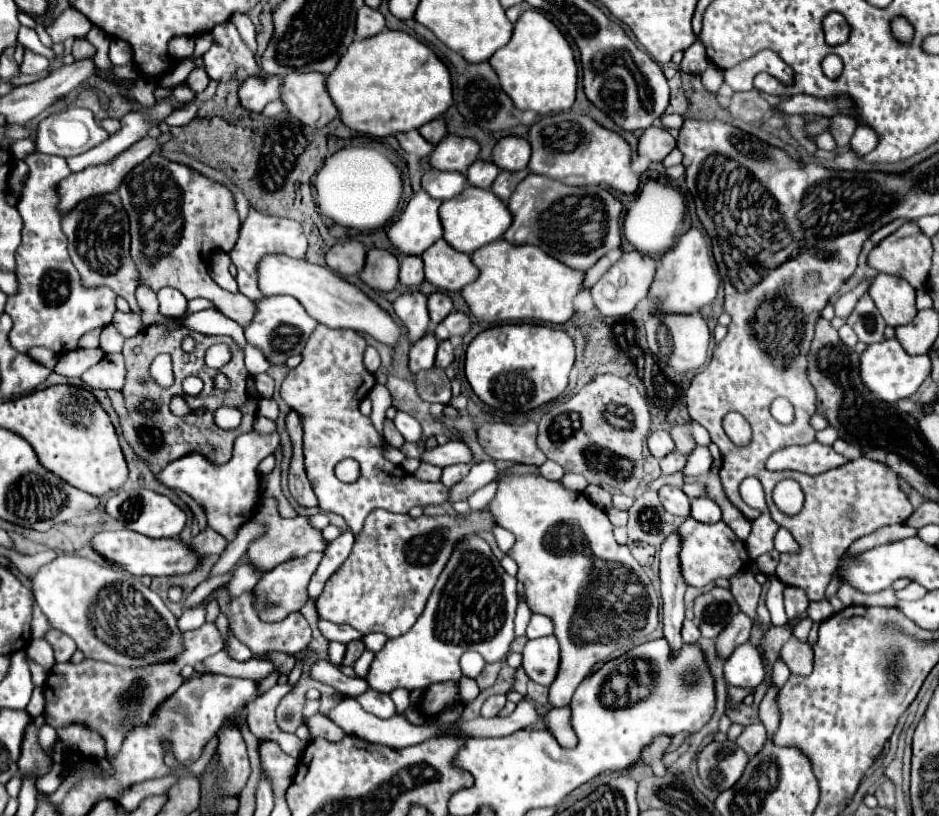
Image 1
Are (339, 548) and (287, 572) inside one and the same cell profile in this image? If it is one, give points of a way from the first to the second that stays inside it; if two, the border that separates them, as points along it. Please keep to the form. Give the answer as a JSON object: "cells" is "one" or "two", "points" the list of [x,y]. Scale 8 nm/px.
{"cells":"two","points":[[309,599],[307,588],[315,570],[317,570],[323,559],[324,552]]}

